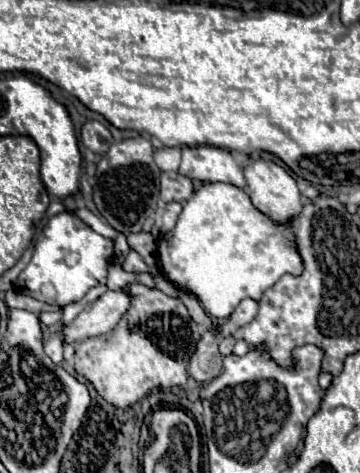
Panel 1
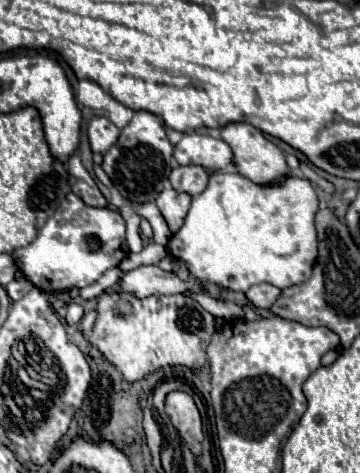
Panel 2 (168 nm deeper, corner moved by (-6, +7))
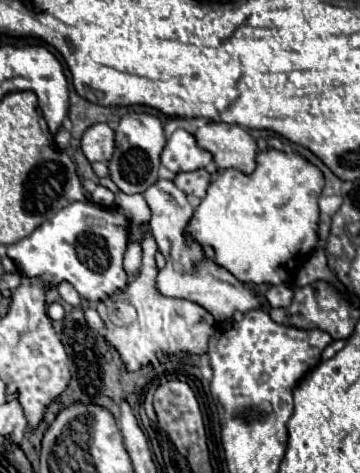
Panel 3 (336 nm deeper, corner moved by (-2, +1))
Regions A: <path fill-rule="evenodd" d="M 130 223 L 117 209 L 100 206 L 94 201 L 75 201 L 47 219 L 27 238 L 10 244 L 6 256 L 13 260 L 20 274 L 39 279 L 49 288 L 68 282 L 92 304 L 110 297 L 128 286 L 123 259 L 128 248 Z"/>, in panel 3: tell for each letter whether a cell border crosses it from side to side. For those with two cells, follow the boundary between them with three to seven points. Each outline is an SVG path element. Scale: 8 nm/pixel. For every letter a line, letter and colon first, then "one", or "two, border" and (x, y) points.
A: one

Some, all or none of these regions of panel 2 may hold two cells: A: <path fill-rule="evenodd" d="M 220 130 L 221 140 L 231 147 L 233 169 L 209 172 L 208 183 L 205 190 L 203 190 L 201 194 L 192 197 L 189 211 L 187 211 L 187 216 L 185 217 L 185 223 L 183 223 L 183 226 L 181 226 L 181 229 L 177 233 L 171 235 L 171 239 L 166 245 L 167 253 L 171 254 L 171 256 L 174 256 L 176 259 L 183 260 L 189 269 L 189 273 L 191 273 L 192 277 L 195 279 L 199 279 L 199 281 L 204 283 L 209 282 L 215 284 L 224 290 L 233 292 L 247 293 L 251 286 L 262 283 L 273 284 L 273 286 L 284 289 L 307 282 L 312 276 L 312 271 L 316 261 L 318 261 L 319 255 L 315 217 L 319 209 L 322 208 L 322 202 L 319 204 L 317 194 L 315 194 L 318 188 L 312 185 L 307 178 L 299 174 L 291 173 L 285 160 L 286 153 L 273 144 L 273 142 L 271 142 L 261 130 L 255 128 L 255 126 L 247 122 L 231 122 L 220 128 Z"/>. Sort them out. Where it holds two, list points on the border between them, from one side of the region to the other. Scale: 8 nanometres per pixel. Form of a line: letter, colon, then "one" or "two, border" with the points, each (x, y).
A: two, border (232, 169), (262, 184), (280, 182), (287, 174), (291, 173)

